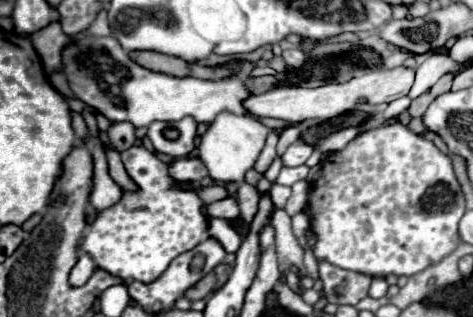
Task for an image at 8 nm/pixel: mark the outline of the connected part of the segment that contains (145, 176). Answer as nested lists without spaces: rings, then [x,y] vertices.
[[[132,146],[120,152],[120,156],[140,190],[124,192],[124,198],[116,206],[100,212],[92,222],[90,232],[86,232],[80,250],[86,250],[98,268],[120,276],[126,282],[152,282],[178,254],[192,250],[204,240],[208,228],[208,218],[200,212],[204,202],[196,192],[176,190],[172,186],[176,180],[168,176],[168,164],[150,150]]]

